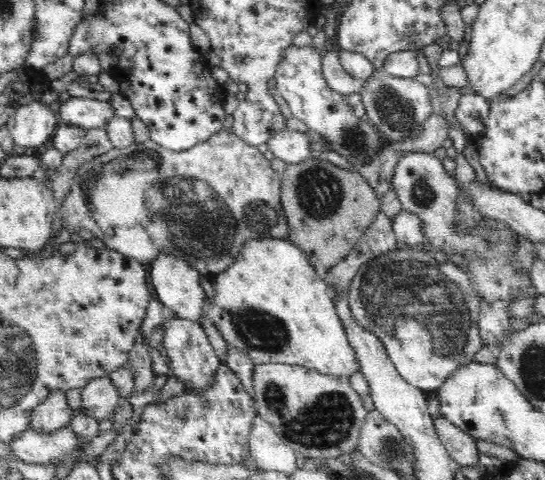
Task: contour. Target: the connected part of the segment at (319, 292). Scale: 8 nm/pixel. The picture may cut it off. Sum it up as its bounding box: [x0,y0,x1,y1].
[205,238,361,380]

